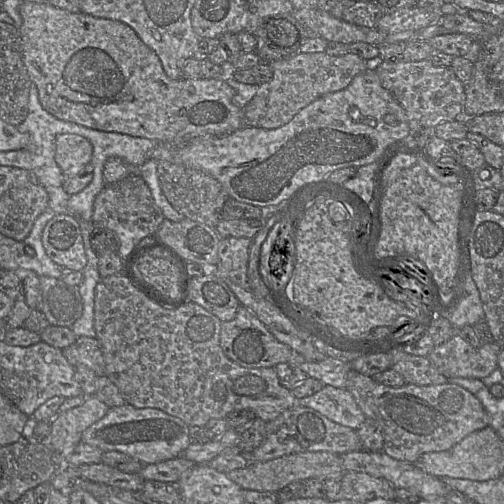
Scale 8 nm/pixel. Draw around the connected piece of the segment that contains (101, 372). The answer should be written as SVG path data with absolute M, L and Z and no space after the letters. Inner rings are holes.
M78 337L73 344L61 349L61 351L74 368L83 365L91 369L98 377L106 375L105 362L97 338Z

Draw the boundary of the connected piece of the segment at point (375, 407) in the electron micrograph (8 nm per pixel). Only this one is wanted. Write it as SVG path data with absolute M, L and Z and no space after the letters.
M351 369L346 375L345 388L352 394L365 417L376 421L380 426L384 439L382 451L396 460L412 464L424 453L451 449L469 434L486 428L490 421L480 400L471 392L453 383L429 386L405 384L401 387L391 387Z

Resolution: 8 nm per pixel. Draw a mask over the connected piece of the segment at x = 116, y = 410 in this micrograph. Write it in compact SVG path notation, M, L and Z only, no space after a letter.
M127 403L111 407L105 416L83 431L81 441L103 452L122 452L143 465L178 458L192 443L189 426L181 419L157 408L137 408Z

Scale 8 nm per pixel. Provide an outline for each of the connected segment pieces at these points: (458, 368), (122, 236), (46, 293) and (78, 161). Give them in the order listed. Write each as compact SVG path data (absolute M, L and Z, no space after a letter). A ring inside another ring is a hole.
M455 334L447 342L435 346L428 358L447 378L482 380L498 368L498 355L501 349L494 341L476 349L460 335Z
M131 174L117 182L105 184L93 204L92 222L94 226L100 226L116 233L120 241L117 253L122 260L143 238L154 235L164 219L147 183L139 174Z
M40 276L41 311L51 325L70 327L82 314L83 303L78 286L66 284L60 278Z
M59 134L56 137L55 161L64 176L79 174L92 159L93 146L83 136Z

